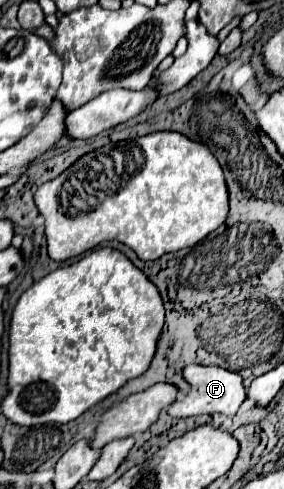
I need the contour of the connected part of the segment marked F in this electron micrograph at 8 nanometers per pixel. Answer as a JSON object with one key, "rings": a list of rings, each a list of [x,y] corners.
{"rings":[[[189,365],[183,375],[191,375],[191,393],[187,393],[185,397],[177,399],[175,405],[171,405],[167,409],[167,413],[171,417],[197,417],[197,415],[213,415],[213,413],[221,413],[221,415],[233,415],[239,405],[245,401],[245,387],[241,383],[239,373],[235,371],[227,371],[221,367],[203,367],[203,365]]]}

